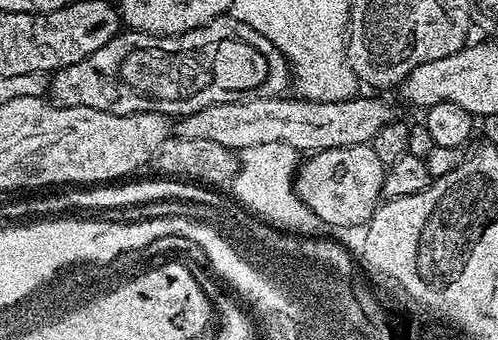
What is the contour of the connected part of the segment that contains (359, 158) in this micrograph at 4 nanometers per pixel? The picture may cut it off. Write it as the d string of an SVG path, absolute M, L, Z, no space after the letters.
M349 145L316 151L302 160L297 171L295 190L303 204L319 218L320 224L331 227L362 228L383 199L385 164L370 145Z

